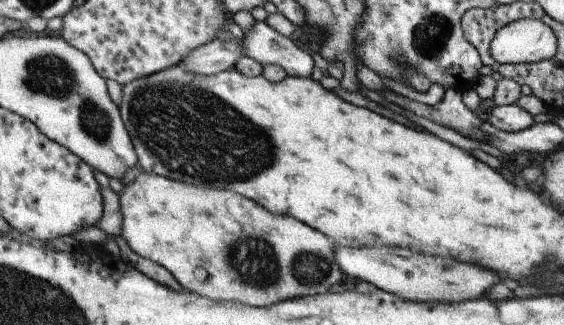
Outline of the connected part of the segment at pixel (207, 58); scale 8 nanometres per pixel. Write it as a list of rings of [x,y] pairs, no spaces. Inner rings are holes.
[[[236,38],[213,39],[191,51],[177,65],[202,75],[212,75],[233,68],[235,61],[244,56],[242,44]]]

